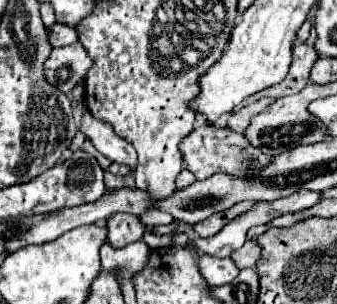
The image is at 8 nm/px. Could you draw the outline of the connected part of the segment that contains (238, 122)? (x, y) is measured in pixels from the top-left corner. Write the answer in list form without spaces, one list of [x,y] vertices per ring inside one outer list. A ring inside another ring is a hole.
[[[260,100],[258,104],[252,104],[252,106],[244,106],[242,110],[238,112],[232,112],[228,122],[226,122],[226,128],[234,128],[236,132],[244,132],[244,128],[248,126],[248,122],[252,120],[252,116],[256,116],[258,112],[262,112],[272,100]]]

